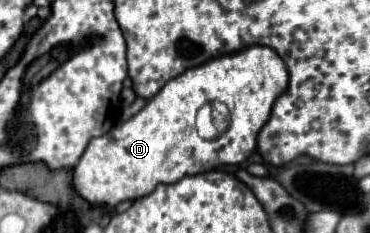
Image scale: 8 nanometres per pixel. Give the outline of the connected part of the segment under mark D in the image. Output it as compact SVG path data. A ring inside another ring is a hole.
M261 45L247 47L245 51L237 51L233 55L221 55L203 65L191 67L189 71L165 83L165 87L155 97L151 97L137 115L127 119L125 123L115 125L109 133L91 139L83 157L73 167L73 185L77 193L83 199L87 199L91 205L115 207L121 201L149 195L159 183L177 183L185 175L213 171L221 165L239 165L245 159L249 159L249 155L255 151L257 133L267 123L273 109L273 101L287 91L287 85L289 85L289 71L283 59L271 47L261 47ZM211 101L214 101L212 102L213 117L217 119L217 139L203 139L197 133L195 117L197 111ZM228 111L231 115L229 127L227 127L228 122L224 123L222 118L223 116L227 118Z

